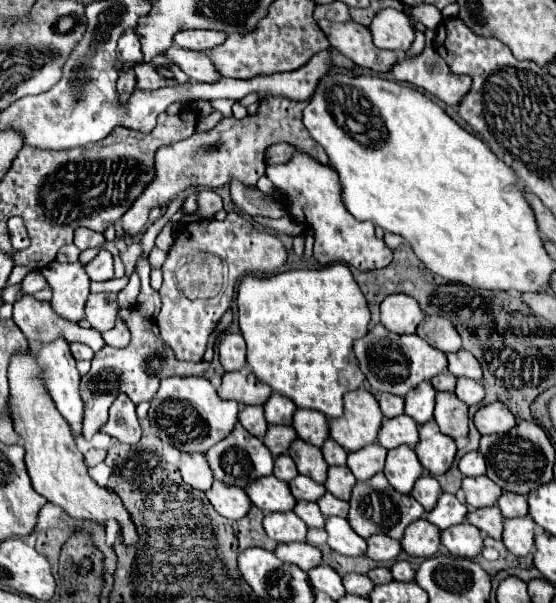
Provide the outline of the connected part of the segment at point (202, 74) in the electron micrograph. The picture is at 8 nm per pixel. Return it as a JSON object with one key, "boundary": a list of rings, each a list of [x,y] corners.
{"boundary":[[[171,46],[169,52],[163,52],[165,58],[173,60],[175,64],[181,66],[181,70],[197,82],[215,82],[221,76],[215,72],[211,60],[203,56],[203,52],[193,52],[193,50],[181,50],[177,46]]]}

